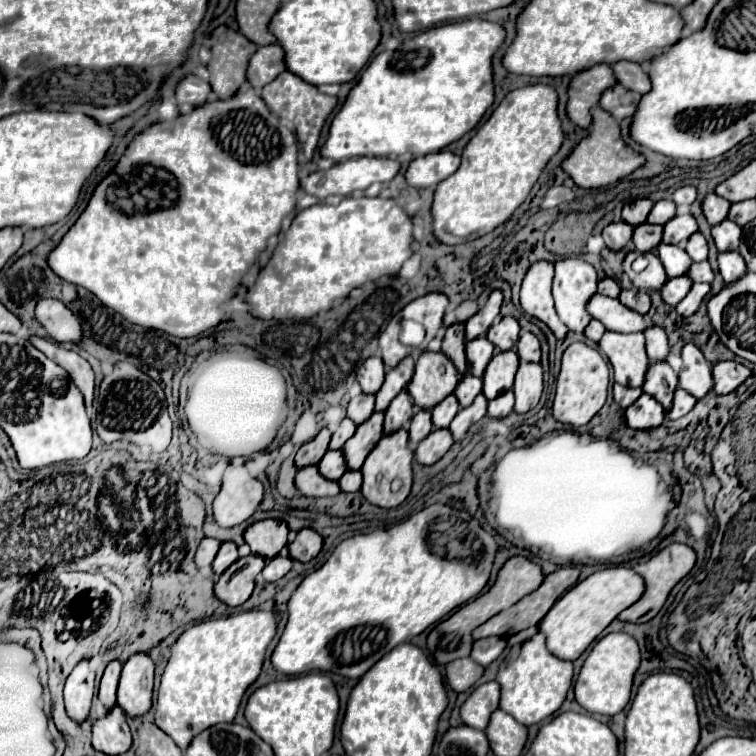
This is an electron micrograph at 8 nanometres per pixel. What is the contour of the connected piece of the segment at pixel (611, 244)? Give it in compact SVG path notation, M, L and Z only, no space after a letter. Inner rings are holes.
M614 222L614 224L610 224L610 226L604 228L602 236L604 236L608 248L614 250L614 252L618 252L618 250L626 248L632 242L632 232L634 232L634 228L630 224L626 224L626 222L616 224Z

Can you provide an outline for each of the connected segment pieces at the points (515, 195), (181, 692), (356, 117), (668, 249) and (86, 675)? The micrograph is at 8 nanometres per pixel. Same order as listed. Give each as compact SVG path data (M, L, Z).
M534 84L512 90L466 144L460 168L436 186L432 204L434 236L442 244L452 246L476 240L502 226L528 200L564 138L558 116L558 92L552 86Z
M248 610L248 612L232 614L228 618L202 620L192 628L188 628L178 638L178 642L172 648L172 656L164 666L160 690L156 690L154 712L156 712L156 724L162 730L166 730L166 734L170 734L182 750L186 750L190 742L210 726L216 726L222 722L234 722L238 708L244 702L246 690L258 680L258 676L262 674L264 660L270 658L272 654L270 648L274 646L276 628L278 628L278 622L272 612Z
M474 18L426 30L416 38L406 40L394 52L380 52L370 60L344 106L336 112L326 144L322 146L322 156L342 162L358 156L400 156L412 152L418 158L440 152L448 144L460 140L464 134L478 128L482 116L494 102L492 56L504 40L506 30L500 24Z
M662 244L656 250L658 258L662 258L662 264L666 266L666 272L670 278L674 276L684 276L688 268L694 264L694 260L688 256L688 252L682 246L672 246L672 244Z
M86 660L80 662L72 674L66 678L64 686L64 702L68 716L82 724L90 720L90 708L92 708L92 698L94 698L94 678L96 678L96 668Z

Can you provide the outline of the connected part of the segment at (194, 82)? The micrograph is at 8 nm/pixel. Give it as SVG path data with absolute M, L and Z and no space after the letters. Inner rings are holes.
M188 76L180 82L178 90L176 90L176 98L178 104L200 106L204 102L208 102L208 96L211 91L208 80L198 78L198 76Z

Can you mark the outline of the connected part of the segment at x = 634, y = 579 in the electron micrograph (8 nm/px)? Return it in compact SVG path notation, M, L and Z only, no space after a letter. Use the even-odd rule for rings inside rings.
M610 566L586 580L580 580L540 622L540 632L546 634L548 650L562 660L578 660L598 638L602 638L602 632L610 626L610 622L614 622L622 610L636 604L644 592L644 578L630 566Z

